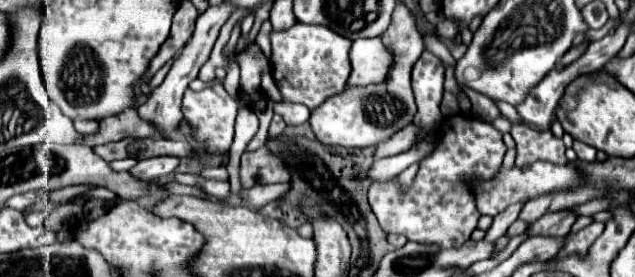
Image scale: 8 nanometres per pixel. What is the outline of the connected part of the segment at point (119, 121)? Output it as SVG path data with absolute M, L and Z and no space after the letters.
M134 108L124 110L122 114L116 116L108 116L104 120L100 120L100 128L94 134L84 134L84 142L86 146L96 146L96 144L106 144L106 142L114 142L114 140L124 140L124 138L148 138L154 136L156 128L142 120Z

